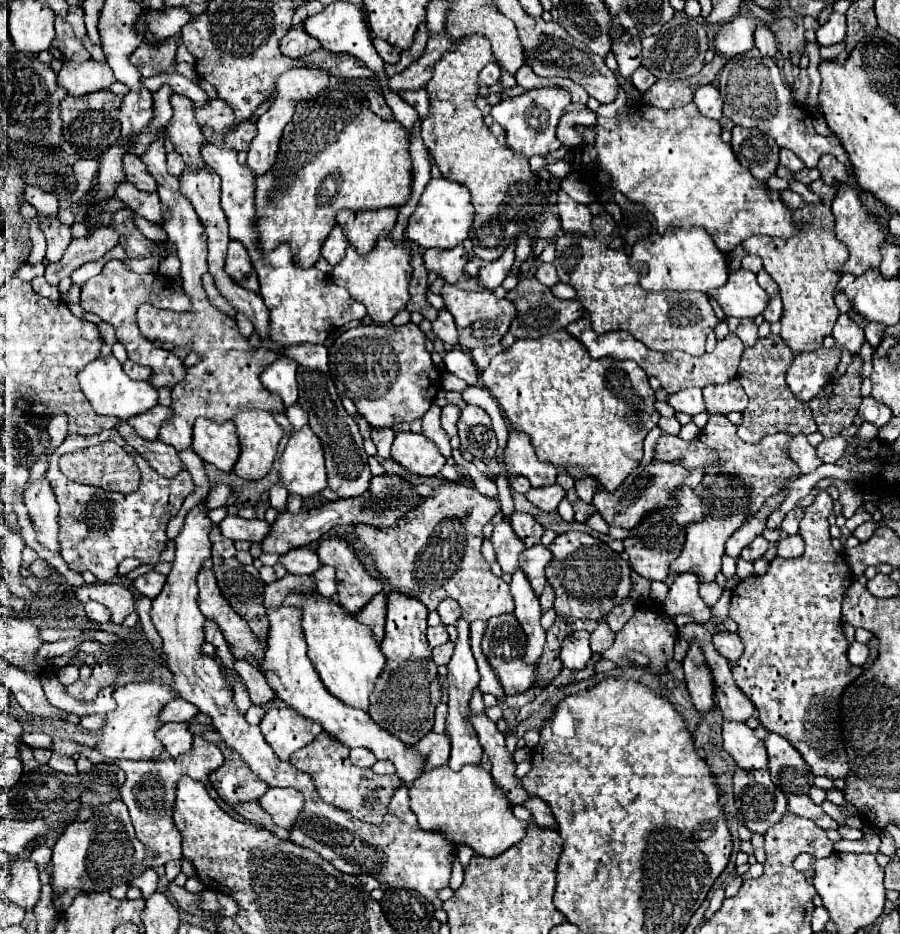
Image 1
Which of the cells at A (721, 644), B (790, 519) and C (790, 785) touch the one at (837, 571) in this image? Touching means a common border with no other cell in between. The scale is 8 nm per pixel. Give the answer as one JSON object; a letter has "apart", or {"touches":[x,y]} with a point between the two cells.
{"A":{"touches":[743,648]},"B":{"touches":[800,521]},"C":{"touches":[796,750]}}

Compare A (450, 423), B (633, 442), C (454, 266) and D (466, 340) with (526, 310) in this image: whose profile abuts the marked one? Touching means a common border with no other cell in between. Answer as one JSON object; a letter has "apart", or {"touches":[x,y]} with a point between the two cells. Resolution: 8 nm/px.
{"A":"apart","B":{"touches":[534,337]},"C":"apart","D":{"touches":[512,319]}}

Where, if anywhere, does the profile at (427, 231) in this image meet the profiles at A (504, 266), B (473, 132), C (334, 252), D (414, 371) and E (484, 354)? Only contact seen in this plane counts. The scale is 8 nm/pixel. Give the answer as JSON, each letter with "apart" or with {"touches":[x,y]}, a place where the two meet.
{"A":"apart","B":{"touches":[470,199]},"C":"apart","D":"apart","E":"apart"}

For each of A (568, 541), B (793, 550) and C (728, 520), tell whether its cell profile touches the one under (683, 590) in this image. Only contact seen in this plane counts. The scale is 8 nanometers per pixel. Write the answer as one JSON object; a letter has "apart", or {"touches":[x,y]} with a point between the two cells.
{"A":"apart","B":"apart","C":{"touches":[691,572]}}

